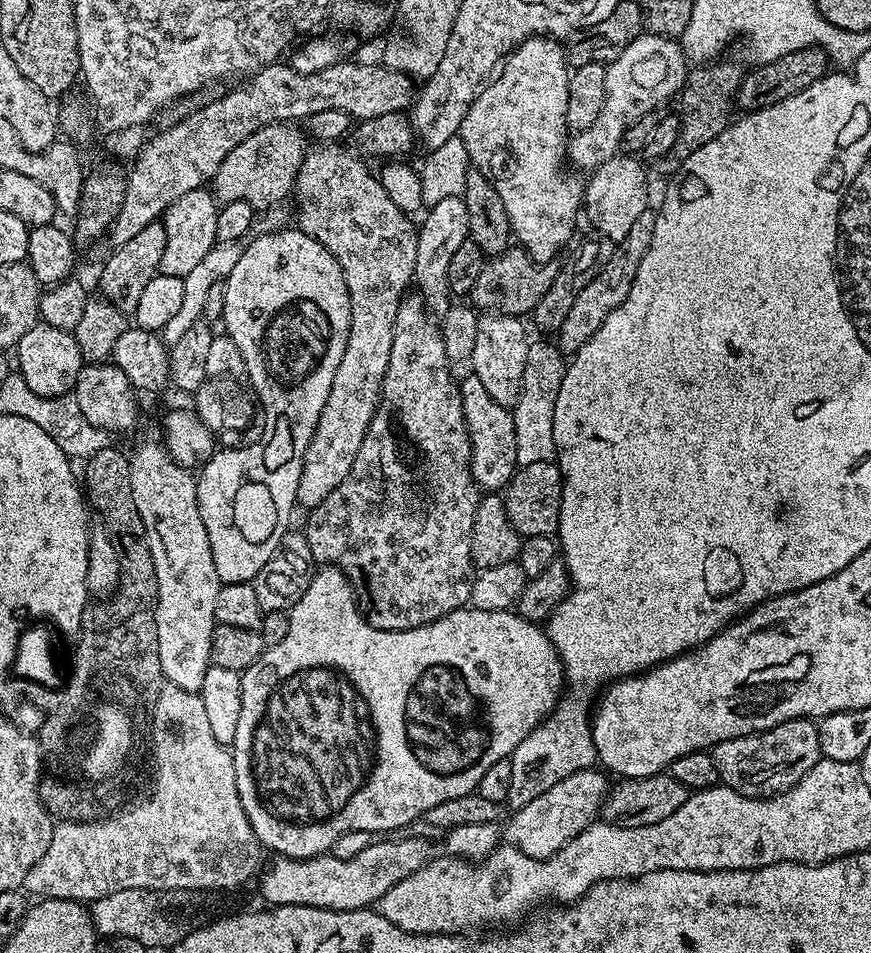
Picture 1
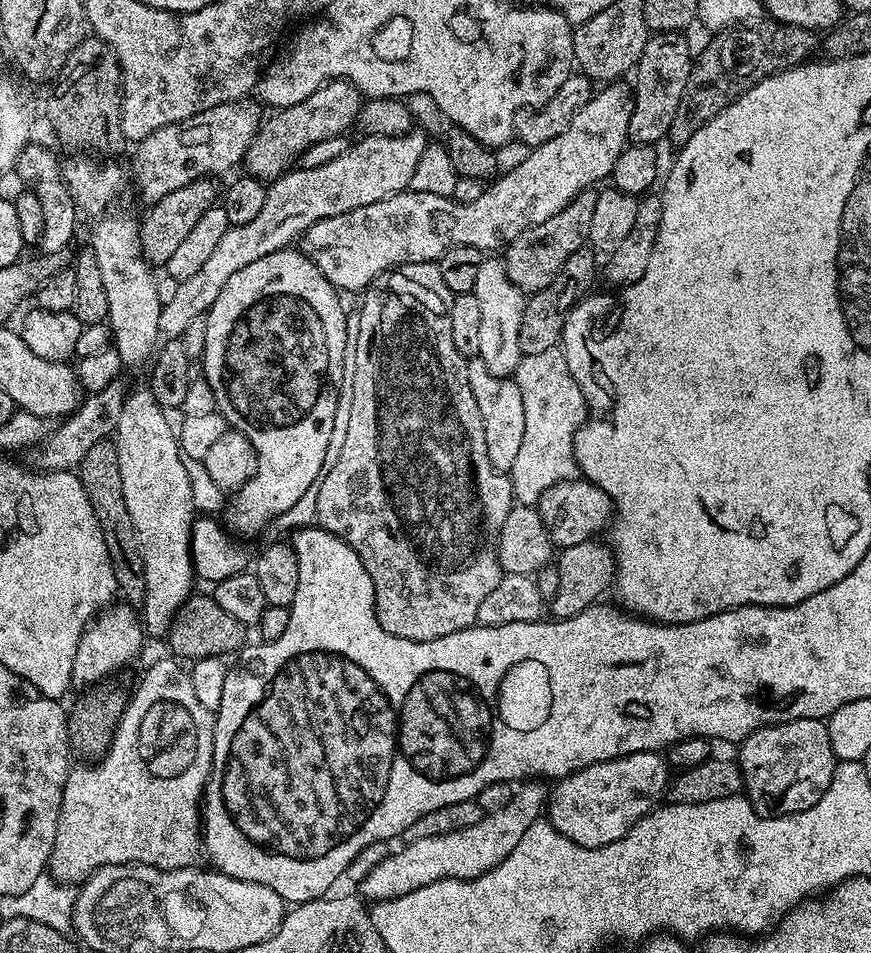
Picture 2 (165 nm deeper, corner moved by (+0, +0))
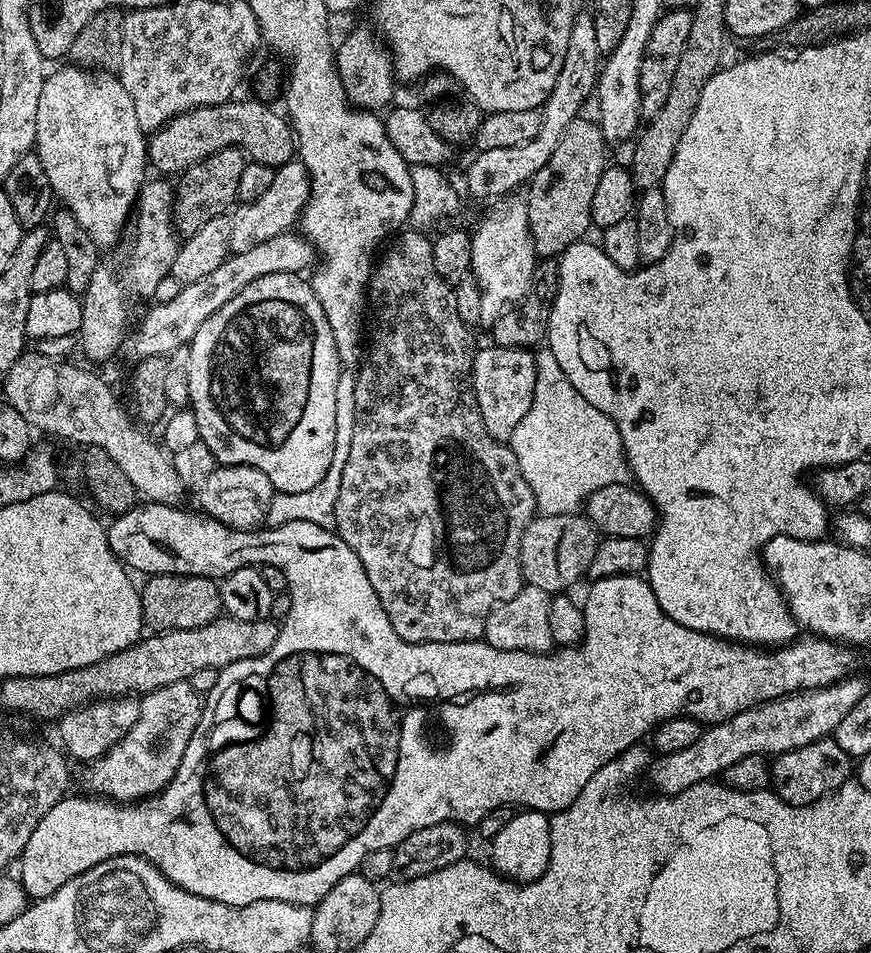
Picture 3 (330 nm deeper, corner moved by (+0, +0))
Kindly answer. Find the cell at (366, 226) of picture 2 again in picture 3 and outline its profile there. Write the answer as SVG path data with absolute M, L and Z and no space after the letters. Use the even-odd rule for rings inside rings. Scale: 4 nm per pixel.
M289 230L274 238L266 238L266 242L258 242L258 246L254 246L251 250L232 252L224 259L222 266L218 266L211 274L206 274L206 278L198 278L198 282L190 282L180 287L178 295L171 302L153 303L152 309L141 318L136 333L134 333L135 328L131 333L130 344L132 340L133 357L162 356L166 358L174 350L187 348L191 344L194 334L198 334L198 326L202 326L202 322L206 322L206 318L210 318L210 314L214 314L219 308L226 306L226 302L230 302L230 298L234 298L234 294L246 290L246 286L250 286L250 282L254 282L258 278L266 278L266 274L307 273L317 263L318 253L309 240L300 234L295 236L294 233L295 231Z

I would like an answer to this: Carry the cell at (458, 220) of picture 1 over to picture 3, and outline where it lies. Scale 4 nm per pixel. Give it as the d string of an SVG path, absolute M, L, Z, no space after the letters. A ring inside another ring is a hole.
M588 10L577 11L570 30L570 43L566 45L566 58L562 58L562 70L558 70L552 95L542 108L544 121L538 134L534 134L530 142L522 142L522 146L477 151L476 157L468 164L468 173L464 176L469 194L476 200L495 202L515 193L512 192L515 188L523 189L532 181L538 170L542 170L542 166L550 162L550 154L554 154L566 126L570 126L570 122L574 122L574 118L585 111L584 103L593 99L601 67L602 54L598 50L598 41L594 38L592 13Z

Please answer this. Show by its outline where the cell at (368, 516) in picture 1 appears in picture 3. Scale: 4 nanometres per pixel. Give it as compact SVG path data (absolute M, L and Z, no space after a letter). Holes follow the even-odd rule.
M420 230L401 231L387 245L387 248L389 247L388 253L381 260L378 260L378 263L372 269L372 276L368 280L366 304L370 309L370 324L372 320L372 345L368 348L368 357L365 358L360 372L357 371L355 373L354 434L350 438L350 454L346 454L346 466L342 466L342 482L338 486L338 502L334 502L334 531L337 536L342 538L342 542L346 542L346 546L350 546L350 550L354 550L354 554L358 554L358 562L362 562L362 570L366 570L366 578L370 578L370 586L374 586L374 594L378 594L378 602L382 602L382 610L386 610L386 618L390 618L390 626L394 626L394 634L398 634L398 638L402 638L411 644L441 644L442 642L466 642L467 640L481 639L490 610L495 604L501 604L510 598L514 598L514 594L518 594L518 590L524 587L524 575L520 569L520 543L522 542L522 534L526 530L526 526L537 515L538 511L535 504L535 496L531 493L526 478L522 476L518 460L509 445L503 440L495 440L490 438L490 434L486 434L486 426L482 422L482 414L478 410L476 393L472 390L471 382L472 357L474 355L474 347L472 348L473 329L469 325L464 324L462 317L458 315L458 302L456 301L453 285L446 283L442 278L438 278L438 270L434 270L434 262L432 261L432 240L424 236L427 235Z

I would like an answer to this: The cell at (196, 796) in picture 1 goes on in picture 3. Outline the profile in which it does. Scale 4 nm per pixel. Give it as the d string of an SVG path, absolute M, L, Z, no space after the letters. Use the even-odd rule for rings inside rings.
M189 681L174 682L174 686L162 686L162 690L147 693L140 700L138 722L106 755L87 765L84 784L89 793L117 802L146 800L163 792L174 778L186 746L200 721L202 696L191 687Z

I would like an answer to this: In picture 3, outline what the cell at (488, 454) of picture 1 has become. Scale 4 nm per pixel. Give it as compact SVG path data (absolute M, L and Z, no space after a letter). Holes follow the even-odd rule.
M487 346L472 357L472 390L486 426L486 434L508 442L534 399L536 352L527 348Z

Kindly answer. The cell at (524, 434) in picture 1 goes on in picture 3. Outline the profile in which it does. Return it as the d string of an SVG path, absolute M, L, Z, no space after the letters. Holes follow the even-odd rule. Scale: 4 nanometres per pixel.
M547 346L536 352L534 399L525 417L518 422L508 445L518 460L522 476L526 478L527 485L535 496L537 511L544 516L571 515L579 509L579 504L581 507L596 490L605 486L625 484L631 479L617 424L575 390Z

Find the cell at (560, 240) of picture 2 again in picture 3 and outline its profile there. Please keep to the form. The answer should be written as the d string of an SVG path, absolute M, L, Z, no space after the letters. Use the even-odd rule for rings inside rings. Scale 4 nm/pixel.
M578 115L570 126L566 126L554 154L550 154L550 162L546 162L546 166L542 166L527 185L528 225L537 257L559 257L571 244L585 239L589 235L588 228L593 227L590 202L594 199L598 178L602 178L606 167L606 141L599 123L586 117Z

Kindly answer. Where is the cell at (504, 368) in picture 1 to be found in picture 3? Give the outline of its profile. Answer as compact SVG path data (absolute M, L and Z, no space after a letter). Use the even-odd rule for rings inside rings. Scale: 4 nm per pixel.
M501 198L495 201L493 212L480 220L472 237L472 275L482 294L480 324L490 326L509 308L516 307L532 289L532 275L536 272L538 257L528 225L528 205L523 199Z

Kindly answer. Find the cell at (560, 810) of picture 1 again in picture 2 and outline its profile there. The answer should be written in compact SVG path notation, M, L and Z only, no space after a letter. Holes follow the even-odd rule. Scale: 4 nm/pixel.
M635 752L629 756L619 756L613 760L603 760L597 764L591 764L585 768L579 768L577 772L571 772L569 776L562 780L555 781L551 785L550 791L546 796L546 819L556 827L558 834L570 838L572 844L577 844L583 848L601 848L610 842L618 842L628 831L637 824L641 818L648 815L653 808L657 807L665 799L670 783L670 769L666 763L665 757L660 752Z

